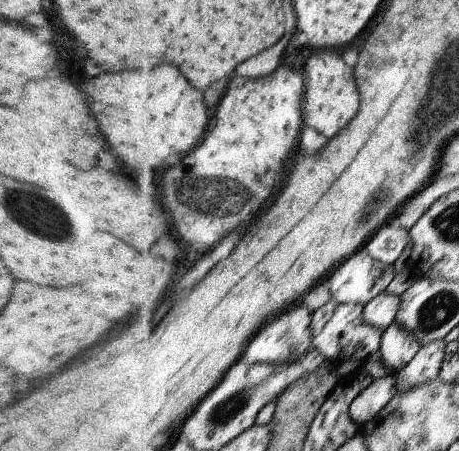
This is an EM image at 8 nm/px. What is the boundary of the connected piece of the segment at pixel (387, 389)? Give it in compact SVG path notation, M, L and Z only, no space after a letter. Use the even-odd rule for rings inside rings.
M395 374L376 379L352 405L353 419L359 427L369 423L389 405L398 392Z

